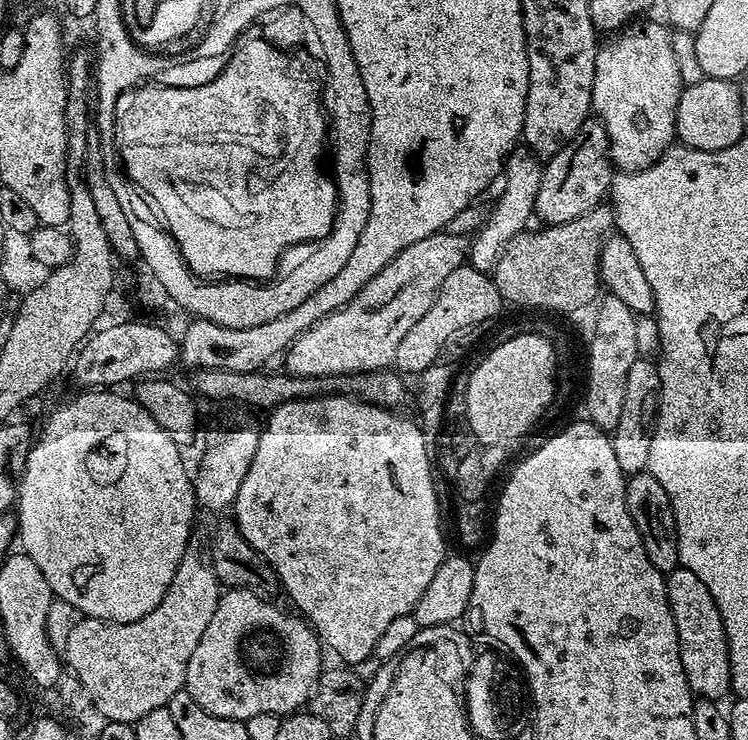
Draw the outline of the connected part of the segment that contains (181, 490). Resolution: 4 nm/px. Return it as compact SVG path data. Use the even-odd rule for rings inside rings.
M80 390L73 400L68 400L65 404L60 404L48 416L48 421L44 424L44 429L39 429L38 435L35 437L31 450L24 463L23 473L18 481L18 495L14 505L14 519L18 525L18 544L21 544L23 555L29 556L38 566L38 570L42 570L42 574L46 578L46 582L50 582L50 590L53 597L58 600L70 602L70 606L74 606L80 611L81 617L91 618L94 620L108 620L112 624L125 624L126 622L134 622L138 618L142 618L146 614L150 614L150 610L154 610L154 606L158 606L158 602L162 602L162 598L166 594L166 590L170 586L170 582L174 578L174 574L178 570L178 566L184 557L184 551L188 549L192 536L192 519L198 516L196 507L196 489L194 487L193 477L190 475L190 468L184 465L184 460L180 457L182 452L181 445L174 442L174 438L170 438L170 434L166 434L166 430L162 430L162 426L158 426L158 422L154 422L154 418L150 418L150 414L139 402L131 395L123 396L120 390Z

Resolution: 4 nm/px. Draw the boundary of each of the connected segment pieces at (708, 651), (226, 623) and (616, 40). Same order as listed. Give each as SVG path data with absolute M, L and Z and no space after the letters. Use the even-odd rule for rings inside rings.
M681 567L674 569L667 573L666 583L674 626L678 630L682 670L686 674L692 695L702 700L723 701L723 696L729 695L732 679L730 650L722 614L718 614L718 606L714 598L710 598L710 590L706 590L706 585L691 570Z
M232 588L229 592L227 589L221 595L210 626L206 626L202 638L198 638L198 646L194 646L194 654L190 654L184 679L184 688L190 698L194 698L206 714L242 721L254 718L254 714L274 714L283 718L301 711L311 701L322 671L322 641L303 616L289 612L283 612L278 605L263 600L248 588Z
M644 22L619 29L605 48L597 47L594 62L592 112L606 126L613 165L622 172L649 168L673 147L676 107L682 91L669 29L663 23L640 23Z

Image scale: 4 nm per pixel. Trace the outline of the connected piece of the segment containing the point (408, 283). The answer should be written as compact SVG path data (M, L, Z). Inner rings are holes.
M435 232L430 234L430 238L418 238L402 254L398 254L346 306L326 314L322 322L310 326L310 330L303 332L298 339L292 343L288 351L282 357L283 371L290 376L342 376L353 372L378 372L387 369L393 363L398 354L398 346L402 338L406 338L410 326L430 310L442 282L446 282L449 274L454 274L454 270L465 267L469 259L470 240L468 236L458 234L448 234L446 232Z

